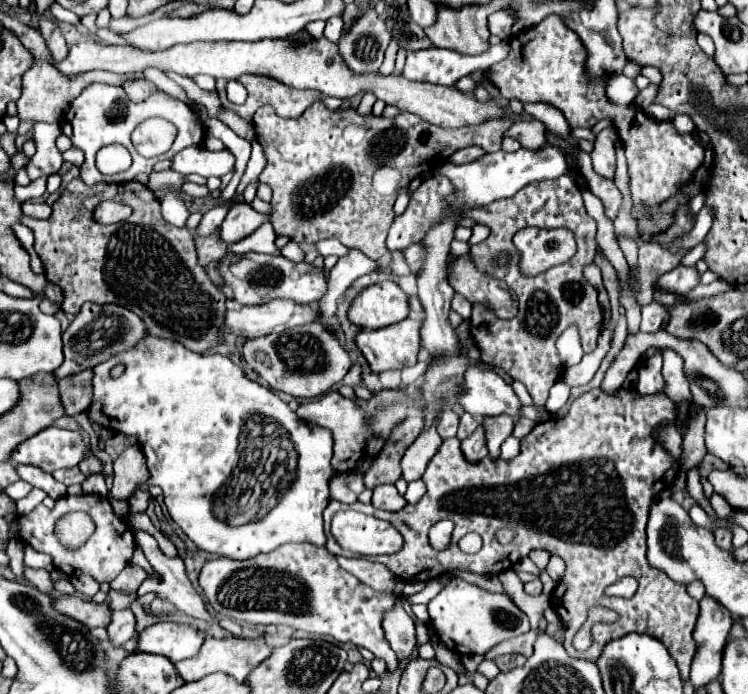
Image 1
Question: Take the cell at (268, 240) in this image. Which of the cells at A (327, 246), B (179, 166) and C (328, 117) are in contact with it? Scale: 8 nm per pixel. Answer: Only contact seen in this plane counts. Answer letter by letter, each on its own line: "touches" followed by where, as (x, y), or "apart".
A: apart
B: apart
C: touches (272, 227)

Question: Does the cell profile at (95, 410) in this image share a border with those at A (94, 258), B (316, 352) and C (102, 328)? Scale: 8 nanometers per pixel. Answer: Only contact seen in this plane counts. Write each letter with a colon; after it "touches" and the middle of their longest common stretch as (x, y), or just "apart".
A: touches (179, 343)
B: touches (267, 386)
C: touches (120, 353)

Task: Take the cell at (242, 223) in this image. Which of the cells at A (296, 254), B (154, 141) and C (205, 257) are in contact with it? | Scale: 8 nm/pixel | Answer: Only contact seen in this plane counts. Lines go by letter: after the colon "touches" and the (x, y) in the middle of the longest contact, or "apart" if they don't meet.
A: apart
B: apart
C: touches (222, 238)

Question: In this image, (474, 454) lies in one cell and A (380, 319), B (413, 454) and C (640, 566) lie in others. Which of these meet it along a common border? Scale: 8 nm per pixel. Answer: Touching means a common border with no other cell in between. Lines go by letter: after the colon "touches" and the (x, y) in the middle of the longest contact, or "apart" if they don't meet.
A: apart
B: apart
C: touches (466, 458)

